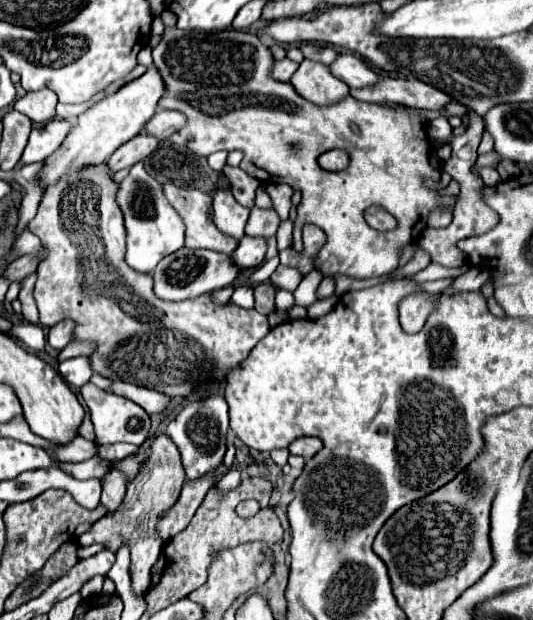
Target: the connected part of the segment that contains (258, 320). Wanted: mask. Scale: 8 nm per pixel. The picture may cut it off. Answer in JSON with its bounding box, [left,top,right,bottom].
[29,164,271,398]

